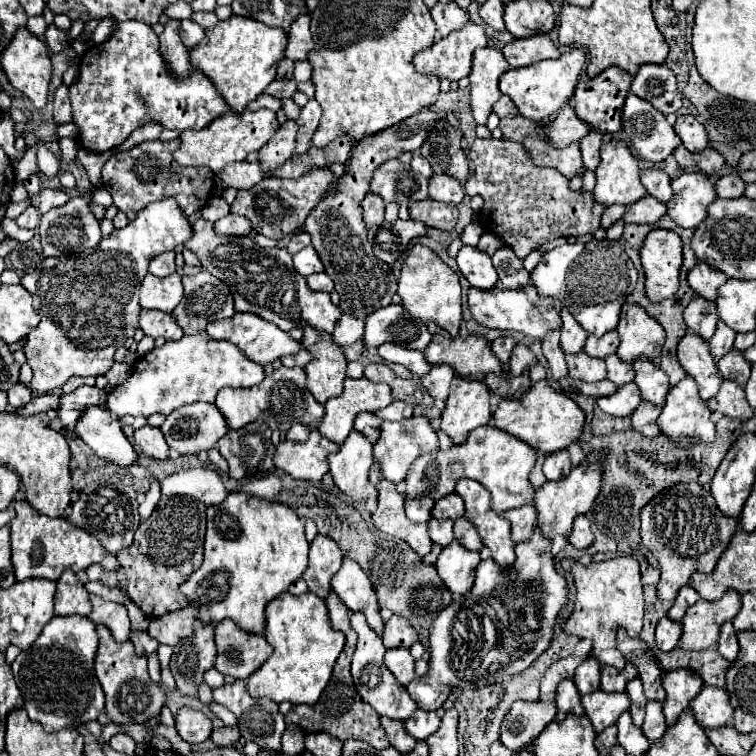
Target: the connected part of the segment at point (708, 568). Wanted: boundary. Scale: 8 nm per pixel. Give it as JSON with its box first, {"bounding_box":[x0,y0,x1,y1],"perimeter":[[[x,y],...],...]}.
{"bounding_box":[641,482,737,622],"perimeter":[[[697,482],[677,484],[673,488],[667,488],[643,508],[641,538],[647,550],[657,558],[661,566],[657,598],[661,602],[675,600],[669,610],[669,618],[673,622],[681,622],[687,608],[699,600],[699,594],[691,586],[687,586],[691,580],[691,574],[693,572],[711,574],[715,570],[719,556],[729,546],[729,540],[735,534],[735,530],[737,530],[737,520],[723,516],[713,496],[705,492]]]}

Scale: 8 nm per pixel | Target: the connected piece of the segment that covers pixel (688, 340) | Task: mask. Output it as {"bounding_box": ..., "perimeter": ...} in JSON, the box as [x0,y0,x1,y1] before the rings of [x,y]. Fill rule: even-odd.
{"bounding_box":[677,332,723,402],"perimeter":[[[687,332],[685,338],[679,342],[677,358],[687,376],[691,376],[699,384],[701,400],[707,402],[709,398],[713,398],[721,388],[723,378],[709,352],[709,344],[701,336]]]}

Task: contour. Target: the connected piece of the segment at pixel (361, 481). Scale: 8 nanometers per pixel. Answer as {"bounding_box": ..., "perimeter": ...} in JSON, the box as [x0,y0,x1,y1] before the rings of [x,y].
{"bounding_box":[327,430,377,500],"perimeter":[[[353,430],[337,452],[327,458],[329,472],[337,488],[353,498],[367,500],[377,496],[377,488],[369,482],[369,468],[373,464],[373,444]]]}

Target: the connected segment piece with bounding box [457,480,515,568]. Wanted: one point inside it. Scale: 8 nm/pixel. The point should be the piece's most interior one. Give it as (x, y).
(494, 531)

